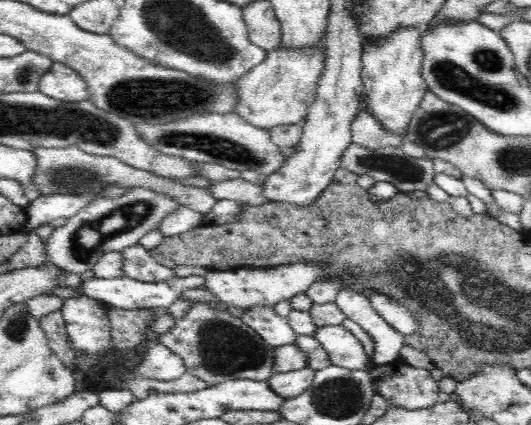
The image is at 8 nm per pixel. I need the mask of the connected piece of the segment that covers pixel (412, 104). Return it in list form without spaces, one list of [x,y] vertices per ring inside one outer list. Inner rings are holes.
[[[405,26],[393,30],[384,38],[365,38],[362,41],[362,80],[364,83],[367,112],[390,133],[404,135],[409,131],[413,113],[421,104],[427,89],[427,82],[421,75],[423,48],[422,31],[415,26]]]

